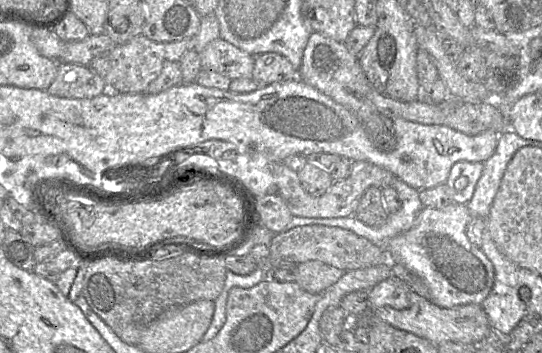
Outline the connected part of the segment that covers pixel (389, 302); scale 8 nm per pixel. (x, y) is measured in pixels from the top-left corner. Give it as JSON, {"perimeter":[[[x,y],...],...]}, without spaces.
{"perimeter":[[[395,275],[380,282],[369,291],[370,310],[391,307],[397,310],[409,306],[410,287]]]}

